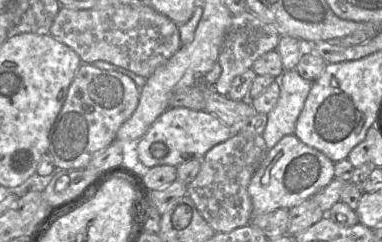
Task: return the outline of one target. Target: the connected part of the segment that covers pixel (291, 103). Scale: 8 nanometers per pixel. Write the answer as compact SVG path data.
M296 69L284 71L284 73L279 78L276 78L276 80L279 81L280 96L275 107L267 114L267 125L262 133L262 137L269 150L284 136L294 134L296 122L313 84L313 82L302 78Z

